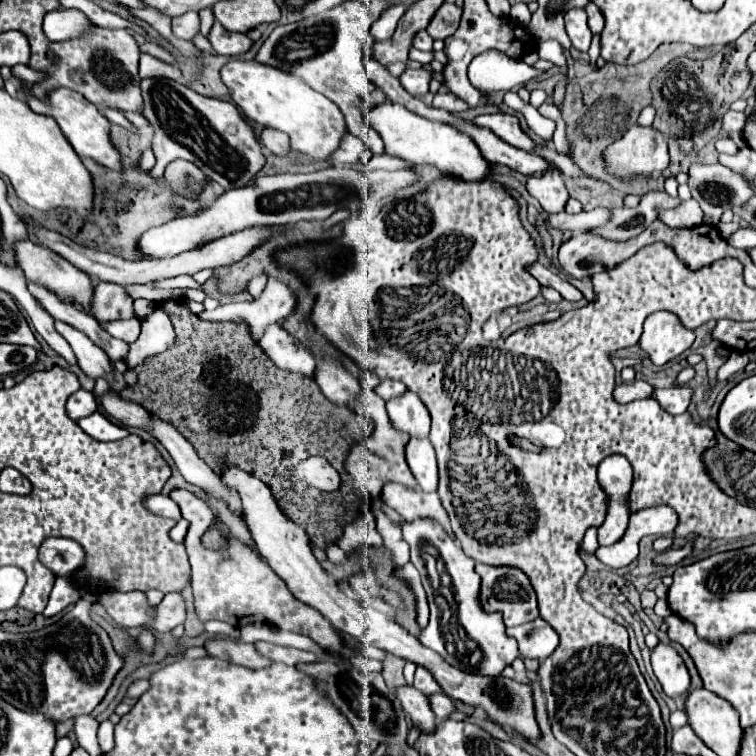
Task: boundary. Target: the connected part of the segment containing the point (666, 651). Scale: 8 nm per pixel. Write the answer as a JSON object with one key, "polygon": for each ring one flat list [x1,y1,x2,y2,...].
{"polygon":[[659,643,653,653,651,653,651,665,653,665,653,673,659,679,659,683,663,685,663,691,669,697,681,697,685,695,685,691,689,689,689,671,683,663,683,659,679,657,679,653,665,643]]}

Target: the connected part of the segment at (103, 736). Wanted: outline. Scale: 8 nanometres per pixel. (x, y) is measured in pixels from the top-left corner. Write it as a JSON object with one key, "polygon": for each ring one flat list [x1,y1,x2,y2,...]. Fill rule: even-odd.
{"polygon":[[105,721,99,725,97,739,99,739,99,745,105,753,109,753,113,749,113,723,111,721]]}

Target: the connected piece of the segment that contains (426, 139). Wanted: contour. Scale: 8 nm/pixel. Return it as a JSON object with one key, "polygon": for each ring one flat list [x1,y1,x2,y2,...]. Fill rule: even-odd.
{"polygon":[[365,97,365,103,367,103,367,111,365,111,367,123,371,129,375,129,381,135,387,155,407,159,415,165,435,165,439,171,461,177,465,181,483,181,489,177,489,163,487,159,483,159,479,147,469,135,455,131,455,127,451,125,413,115,413,111,407,111,403,105,391,101,373,105]]}

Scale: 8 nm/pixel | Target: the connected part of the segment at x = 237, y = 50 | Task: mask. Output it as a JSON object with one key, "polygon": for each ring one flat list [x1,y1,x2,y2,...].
{"polygon":[[215,21,213,29,211,29,211,35,209,35,209,41,213,45,213,49,219,53,219,55,225,55,225,57,237,57,237,55,243,55,251,49,253,41,243,35,243,33,231,33,227,29,223,29,221,23]]}

